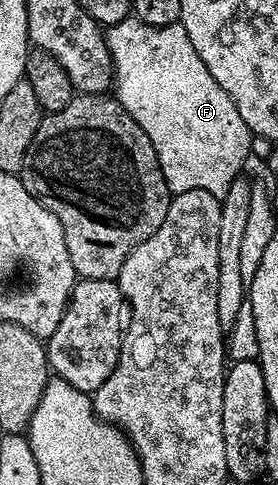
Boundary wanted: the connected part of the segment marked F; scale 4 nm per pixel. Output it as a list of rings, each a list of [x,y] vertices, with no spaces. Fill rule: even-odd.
[[[128,17],[110,24],[105,34],[113,68],[114,98],[127,110],[129,117],[145,129],[149,141],[153,141],[161,173],[165,173],[172,196],[189,189],[205,189],[205,193],[213,193],[213,197],[221,201],[225,193],[229,193],[229,185],[244,174],[243,166],[251,155],[253,136],[245,121],[241,121],[241,113],[237,113],[237,105],[229,93],[213,81],[213,73],[205,69],[205,61],[197,57],[197,49],[193,49],[189,33],[185,33],[180,22],[154,27],[145,25],[145,21],[140,19]]]

